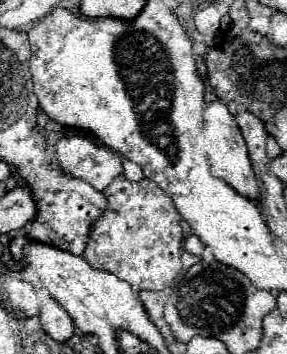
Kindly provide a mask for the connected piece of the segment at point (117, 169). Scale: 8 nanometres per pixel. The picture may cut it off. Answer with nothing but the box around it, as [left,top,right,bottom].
[57,136,123,191]

